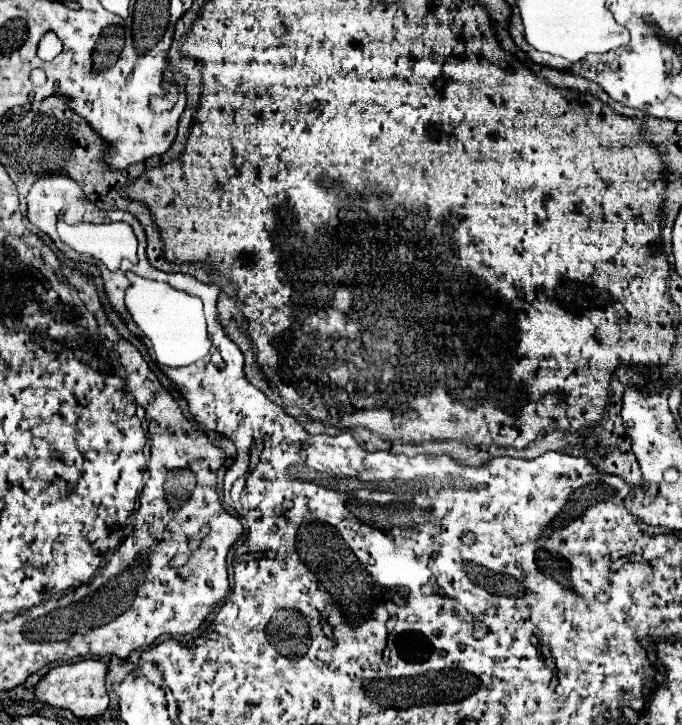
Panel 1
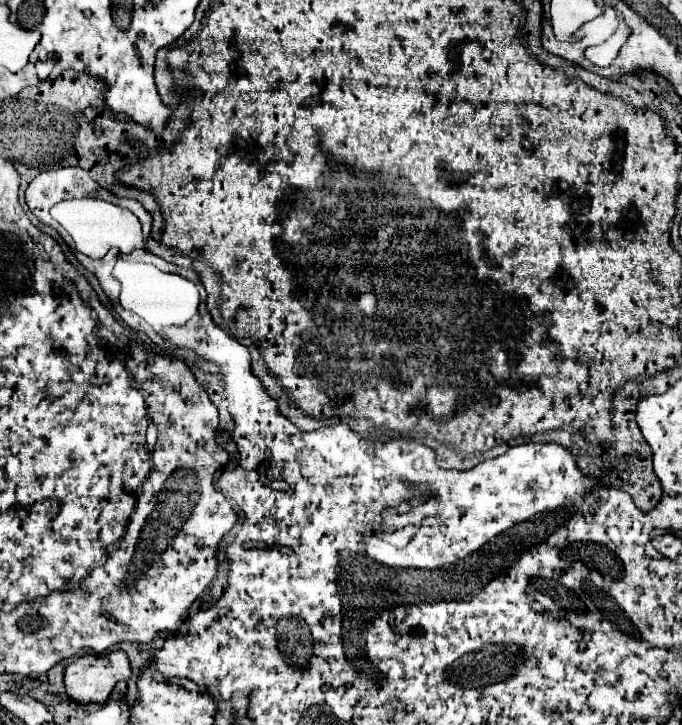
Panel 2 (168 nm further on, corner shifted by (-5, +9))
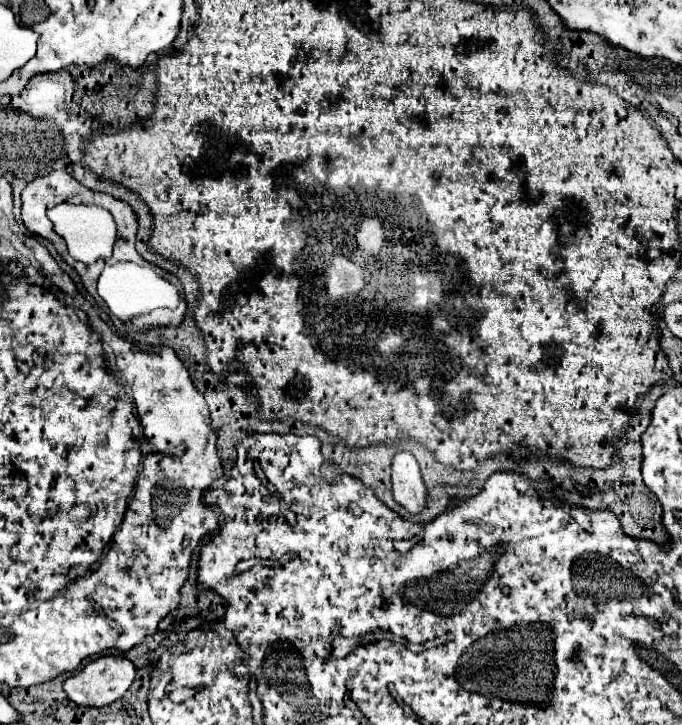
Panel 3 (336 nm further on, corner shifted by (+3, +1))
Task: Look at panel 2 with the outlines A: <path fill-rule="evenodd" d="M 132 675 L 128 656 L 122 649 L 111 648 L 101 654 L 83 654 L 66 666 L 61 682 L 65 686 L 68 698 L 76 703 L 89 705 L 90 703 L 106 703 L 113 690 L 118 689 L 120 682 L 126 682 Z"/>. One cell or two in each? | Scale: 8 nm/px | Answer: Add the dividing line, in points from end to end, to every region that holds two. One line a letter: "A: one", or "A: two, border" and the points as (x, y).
A: one

